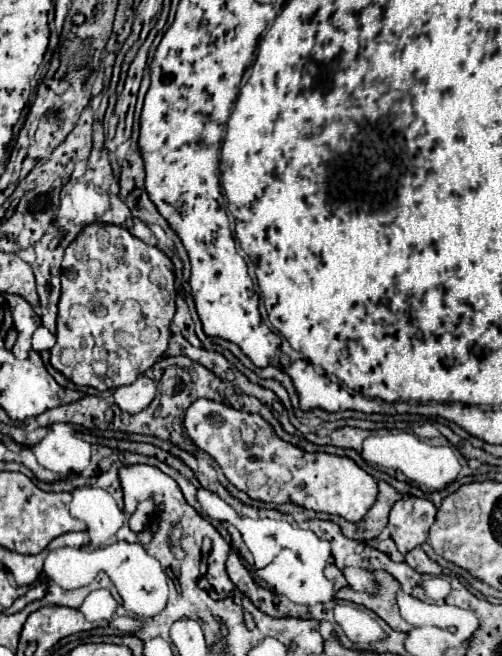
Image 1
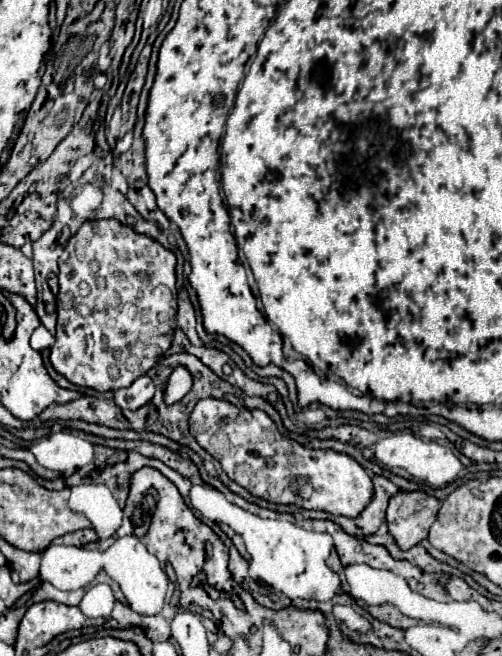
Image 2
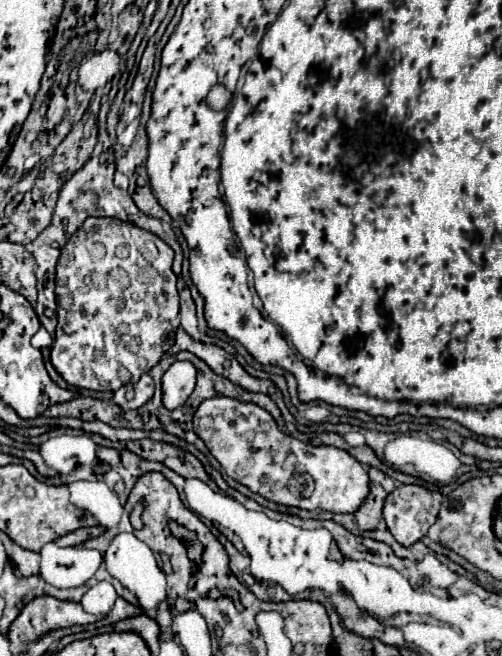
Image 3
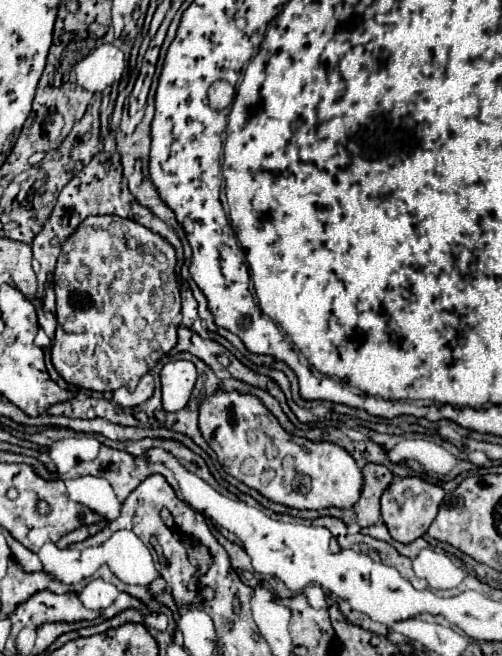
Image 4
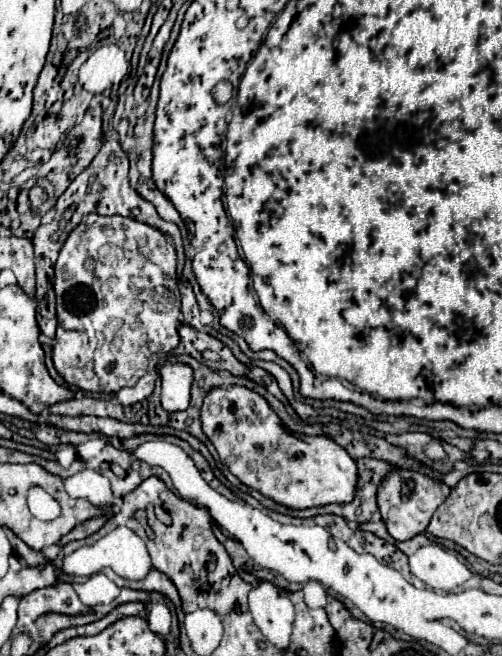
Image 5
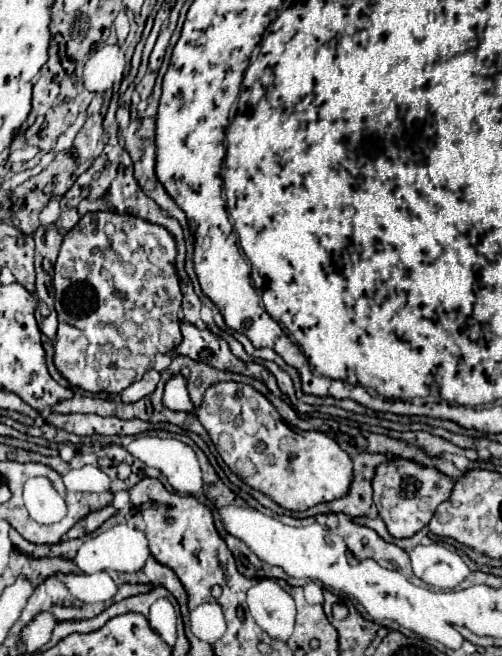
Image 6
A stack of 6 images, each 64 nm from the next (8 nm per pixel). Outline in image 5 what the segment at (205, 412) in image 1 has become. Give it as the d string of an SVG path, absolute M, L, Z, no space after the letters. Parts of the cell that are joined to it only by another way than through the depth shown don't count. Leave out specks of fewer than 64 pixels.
M232 386L232 388L214 388L202 404L202 430L208 436L208 440L214 444L222 464L246 486L258 490L260 494L272 498L278 504L284 504L288 508L304 510L312 506L326 506L326 504L346 504L352 502L356 496L356 480L358 480L358 468L356 462L340 448L334 440L328 440L326 436L294 436L290 430L284 428L276 412L268 406L268 402L244 388L244 386Z

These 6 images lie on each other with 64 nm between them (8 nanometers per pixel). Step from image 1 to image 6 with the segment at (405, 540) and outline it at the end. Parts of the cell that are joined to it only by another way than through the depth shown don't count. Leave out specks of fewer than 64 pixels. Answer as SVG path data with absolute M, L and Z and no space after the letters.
M396 458L390 460L388 464L378 466L372 486L374 486L374 504L378 508L380 518L386 522L388 532L396 538L410 538L424 526L428 526L436 506L450 496L454 480L450 480L448 476L440 474L434 468L422 468L416 462Z

